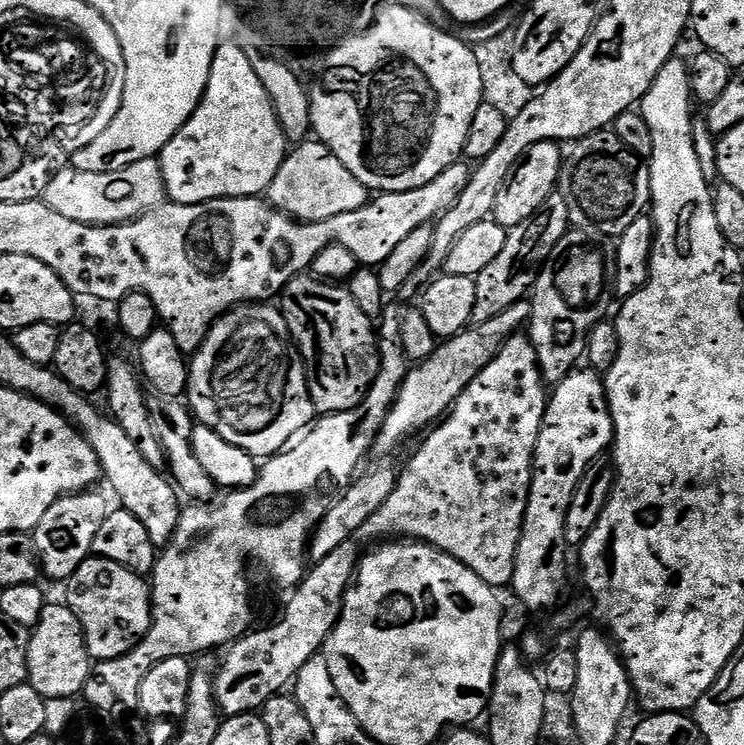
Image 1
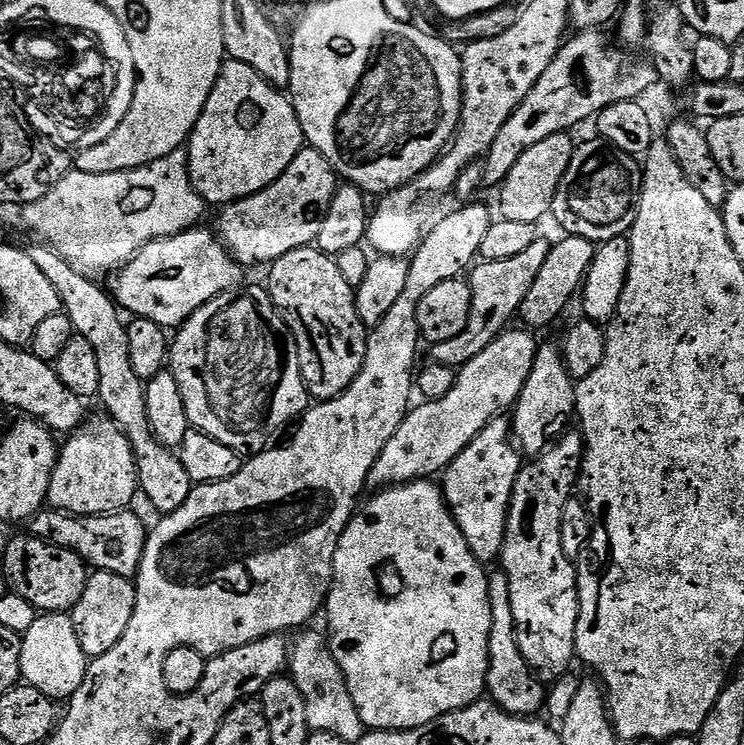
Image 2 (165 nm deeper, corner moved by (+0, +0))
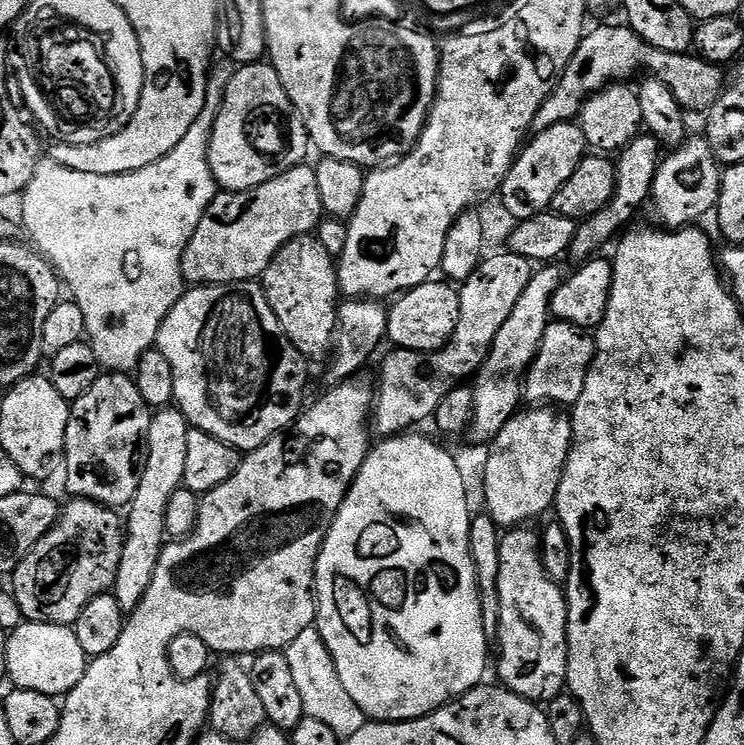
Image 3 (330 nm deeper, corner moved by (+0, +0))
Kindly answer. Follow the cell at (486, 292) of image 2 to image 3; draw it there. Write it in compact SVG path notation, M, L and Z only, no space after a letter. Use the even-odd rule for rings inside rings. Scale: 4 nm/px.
M501 250L497 256L491 256L481 260L480 268L459 285L458 326L448 345L437 352L396 348L381 362L380 385L375 385L370 413L370 424L377 437L399 436L415 429L412 427L423 420L431 421L442 398L459 384L471 381L486 362L490 346L494 346L494 338L498 338L498 330L502 330L506 318L510 318L534 271L533 261L513 252Z

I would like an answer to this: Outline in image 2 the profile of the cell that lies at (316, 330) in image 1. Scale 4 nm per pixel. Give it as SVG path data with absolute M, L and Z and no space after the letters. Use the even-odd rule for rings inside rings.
M315 246L290 250L290 254L282 254L282 258L272 261L267 272L267 294L272 299L277 314L284 319L285 326L292 333L292 341L296 343L298 362L309 397L313 401L323 402L341 396L354 382L354 378L358 378L364 365L368 345L369 329L364 327L356 309L355 291L342 278L337 261Z

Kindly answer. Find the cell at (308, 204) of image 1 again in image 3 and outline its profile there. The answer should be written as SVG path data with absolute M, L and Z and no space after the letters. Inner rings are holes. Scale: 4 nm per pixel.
M312 166L291 168L278 174L278 178L270 178L270 182L262 182L262 186L254 186L250 190L221 191L214 198L214 202L210 202L206 214L202 214L202 222L198 222L198 230L194 230L194 238L190 238L186 246L180 263L184 279L192 286L255 281L263 277L276 252L282 250L286 242L315 233L325 216L322 198L318 194L316 170Z

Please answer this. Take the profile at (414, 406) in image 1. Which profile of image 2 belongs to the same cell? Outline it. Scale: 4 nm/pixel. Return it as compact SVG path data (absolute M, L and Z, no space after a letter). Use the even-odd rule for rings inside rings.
M565 235L563 239L549 247L546 263L538 272L538 278L534 280L530 291L523 299L518 318L527 329L537 330L544 328L556 321L565 310L568 302L577 295L583 285L585 274L589 270L590 262L596 253L597 247L591 240L581 236Z

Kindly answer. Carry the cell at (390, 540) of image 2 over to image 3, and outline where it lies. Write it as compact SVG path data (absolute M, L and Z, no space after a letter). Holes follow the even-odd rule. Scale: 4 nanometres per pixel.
M401 434L391 438L384 438L379 441L380 445L373 447L368 453L368 457L362 462L358 474L348 486L348 493L338 510L336 517L332 519L332 525L328 531L327 538L324 539L324 545L320 547L320 557L316 563L316 623L315 628L319 630L322 642L326 642L326 650L334 658L334 666L338 666L338 678L342 678L342 686L346 686L346 691L350 693L350 698L362 706L365 717L372 722L399 722L401 720L417 720L423 716L428 716L432 712L437 712L445 704L450 704L454 700L465 696L472 688L479 688L485 679L484 671L488 668L488 647L490 641L483 629L482 606L479 602L479 586L476 581L475 564L472 561L470 550L470 530L473 517L469 516L466 508L465 491L462 488L461 475L458 474L458 468L455 465L455 458L451 451L447 452L440 444L435 444L428 436L412 436L416 434Z

